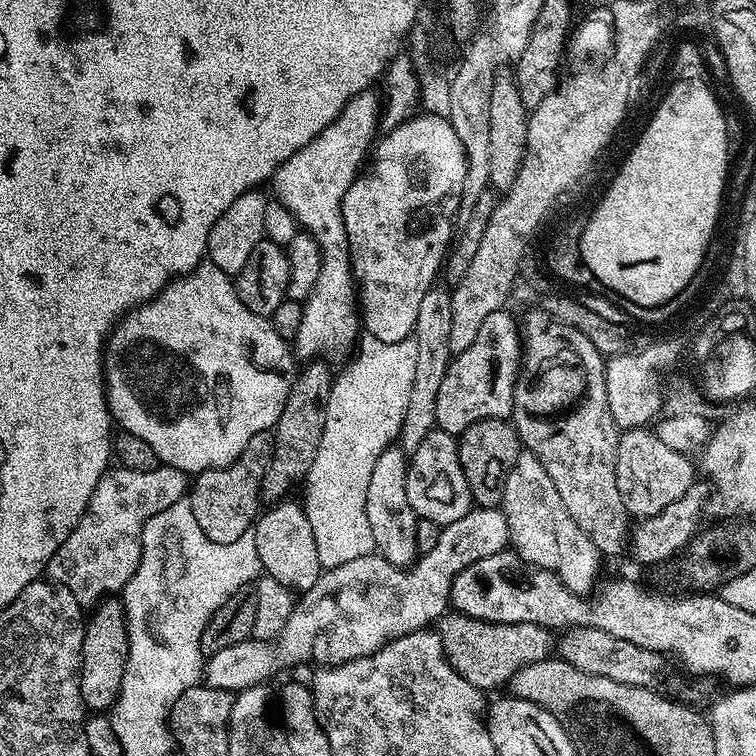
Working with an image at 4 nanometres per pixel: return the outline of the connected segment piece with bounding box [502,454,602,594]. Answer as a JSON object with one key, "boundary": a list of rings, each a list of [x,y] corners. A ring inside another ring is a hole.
{"boundary":[[[522,454],[514,462],[510,474],[504,479],[502,511],[508,523],[511,547],[527,564],[552,572],[571,592],[588,594],[597,587],[601,579],[602,554],[594,542],[586,538],[582,526],[570,518],[570,510],[562,506],[562,498],[558,490],[554,490],[546,466],[542,466],[536,456]]]}

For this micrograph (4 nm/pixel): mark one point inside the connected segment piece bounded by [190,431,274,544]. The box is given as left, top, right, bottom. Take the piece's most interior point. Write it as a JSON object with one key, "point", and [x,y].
{"point":[226,501]}

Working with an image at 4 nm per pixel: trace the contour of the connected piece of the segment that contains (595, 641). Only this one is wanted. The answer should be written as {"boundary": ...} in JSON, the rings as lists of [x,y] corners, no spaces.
{"boundary":[[[570,628],[558,640],[559,659],[568,660],[570,666],[582,670],[586,674],[598,674],[602,678],[614,678],[614,682],[622,682],[626,686],[659,689],[661,653],[646,650],[642,646],[634,646],[634,642],[626,642],[622,638],[614,638],[614,634],[606,634],[606,630],[597,628]]]}

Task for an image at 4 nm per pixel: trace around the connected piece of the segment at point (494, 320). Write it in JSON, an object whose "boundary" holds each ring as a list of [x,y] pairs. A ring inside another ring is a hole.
{"boundary":[[[508,310],[490,314],[470,348],[455,354],[438,390],[436,428],[459,437],[479,420],[508,420],[512,414],[516,377],[522,367],[522,328]]]}

